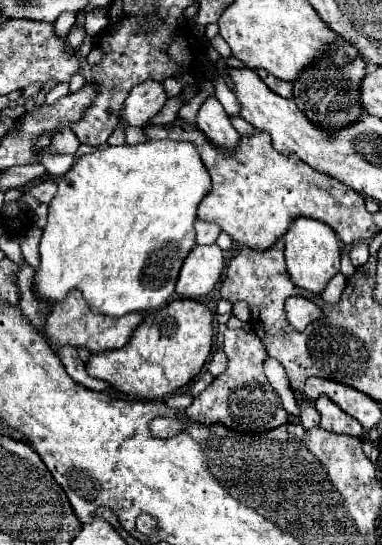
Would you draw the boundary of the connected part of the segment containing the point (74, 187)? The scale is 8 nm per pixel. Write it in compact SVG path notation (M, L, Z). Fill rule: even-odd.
M146 140L136 146L128 146L128 144L108 146L104 150L76 158L72 168L58 180L58 192L48 206L50 208L48 224L46 224L42 240L40 240L40 268L36 270L36 284L34 284L40 300L48 302L48 304L58 304L66 298L66 294L70 290L76 288L84 294L90 308L100 310L102 314L108 314L114 318L120 318L128 312L146 312L146 310L156 310L160 306L164 306L168 302L168 298L172 298L172 294L174 294L174 286L178 280L178 272L184 264L184 258L196 246L196 230L194 230L194 222L198 216L196 210L198 210L198 204L208 196L208 190L210 190L210 174L202 164L200 154L196 152L196 148L190 142Z

